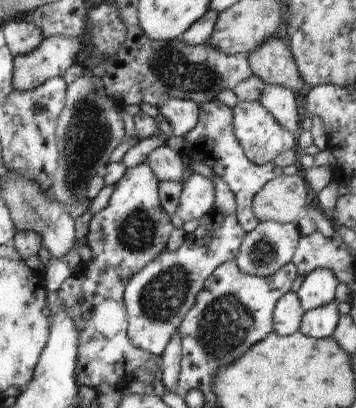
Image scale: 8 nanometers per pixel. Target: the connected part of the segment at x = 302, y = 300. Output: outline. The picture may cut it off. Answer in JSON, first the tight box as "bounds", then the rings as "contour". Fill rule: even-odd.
{"bounds":[297,268,338,311],"contour":[[[317,268],[306,275],[297,292],[300,306],[309,311],[335,299],[335,288],[338,284],[336,275],[330,269]]]}

